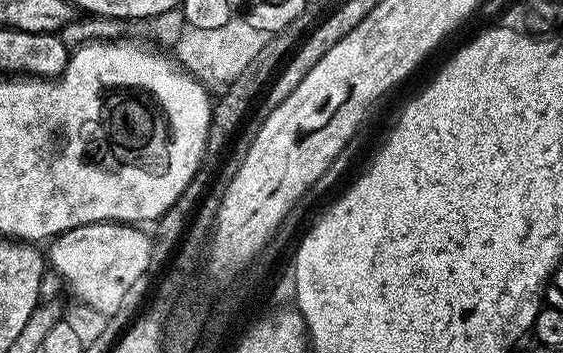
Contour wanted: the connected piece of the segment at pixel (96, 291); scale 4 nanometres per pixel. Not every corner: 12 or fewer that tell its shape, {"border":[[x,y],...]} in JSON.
{"border":[[91,222],[47,243],[46,262],[101,316],[147,275],[139,225]]}

